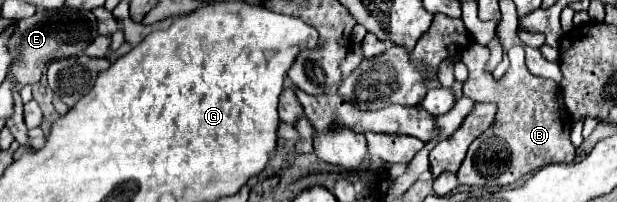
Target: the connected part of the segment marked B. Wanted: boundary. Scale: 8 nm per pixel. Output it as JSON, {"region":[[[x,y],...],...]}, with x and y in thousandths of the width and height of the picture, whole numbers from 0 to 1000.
{"region":[[[762,218],[749,257],[749,297],[759,327],[759,396],[752,416],[752,465],[759,485],[765,485],[768,505],[804,505],[807,545],[804,545],[804,584],[801,584],[797,624],[762,713],[759,762],[742,842],[746,911],[752,911],[752,921],[823,921],[823,911],[833,911],[836,891],[843,891],[846,871],[853,871],[856,851],[875,842],[878,822],[930,802],[934,743],[924,703],[927,594],[917,564],[917,604],[914,604],[914,505],[911,505],[911,446],[904,436],[904,416],[898,416],[895,396],[869,386],[865,366],[856,356],[856,337],[849,317],[846,228],[833,228],[823,248],[827,337],[820,347],[820,366],[814,386],[801,386],[791,347],[784,347],[791,277],[794,277],[791,238],[778,228],[778,218]]]}

